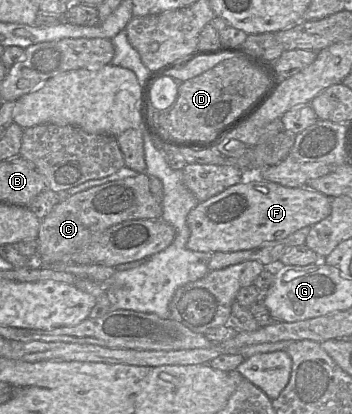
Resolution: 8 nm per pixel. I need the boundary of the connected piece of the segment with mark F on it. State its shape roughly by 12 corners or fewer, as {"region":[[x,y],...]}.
{"region":[[248,175],[199,202],[188,249],[280,241],[331,213],[329,196]]}

